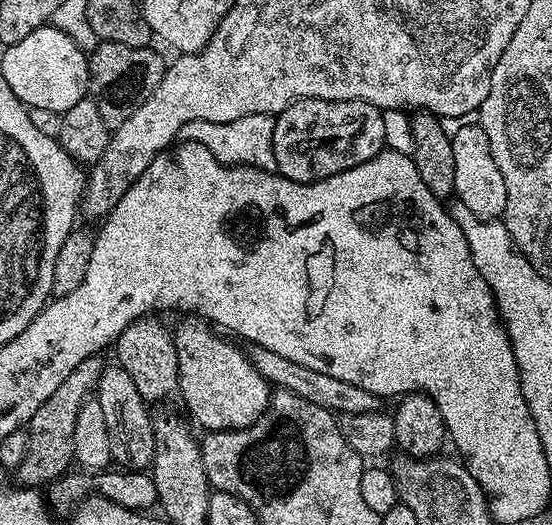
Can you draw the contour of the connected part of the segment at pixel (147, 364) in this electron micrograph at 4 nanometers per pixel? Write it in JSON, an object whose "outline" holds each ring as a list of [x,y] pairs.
{"outline":[[[151,314],[132,321],[112,345],[112,352],[118,355],[117,367],[125,370],[136,390],[140,390],[148,402],[166,400],[178,392],[178,355],[174,338],[171,329],[165,328],[158,319],[157,315]]]}

